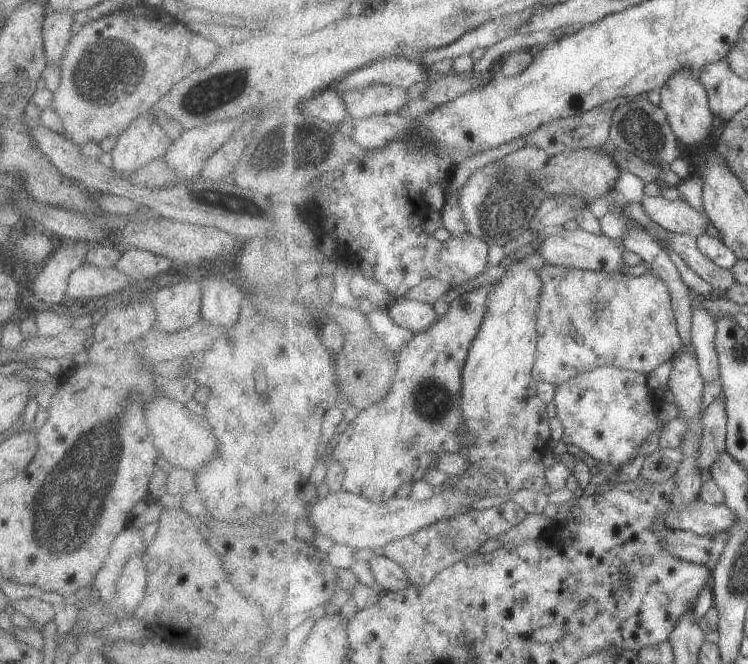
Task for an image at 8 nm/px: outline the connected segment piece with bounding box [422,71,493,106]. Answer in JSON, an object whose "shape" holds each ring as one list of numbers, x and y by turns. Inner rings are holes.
{"shape":[[449,72,446,75,440,75,429,82,429,88,423,95,424,100,428,100,440,106,460,98,466,92,470,92,480,86,487,84,493,77,488,75,460,74]]}

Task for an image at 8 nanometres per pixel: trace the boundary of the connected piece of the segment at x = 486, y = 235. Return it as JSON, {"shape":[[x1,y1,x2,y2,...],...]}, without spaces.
{"shape":[[495,161,474,172,474,176,464,186,460,197,470,233,483,238,489,242,490,246,504,246,532,229,532,222,538,210,548,198,542,186,532,178,532,172,534,170,520,169,514,172,511,167,502,164,501,161]]}

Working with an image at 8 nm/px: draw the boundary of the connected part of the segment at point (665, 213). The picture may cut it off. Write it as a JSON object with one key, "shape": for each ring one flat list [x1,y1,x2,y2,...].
{"shape":[[664,196,646,197,644,204,646,212,654,222,667,228,670,232,692,234,700,238,708,232,711,218,704,212,698,212,682,199,671,200]]}

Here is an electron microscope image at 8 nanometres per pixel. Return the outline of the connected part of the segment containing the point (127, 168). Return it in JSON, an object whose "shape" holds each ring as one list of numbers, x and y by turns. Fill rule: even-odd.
{"shape":[[154,115,138,116,117,138,111,151,113,167,119,174,132,176,152,160,162,158,172,146,166,131,157,123]]}

